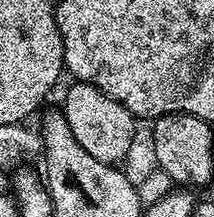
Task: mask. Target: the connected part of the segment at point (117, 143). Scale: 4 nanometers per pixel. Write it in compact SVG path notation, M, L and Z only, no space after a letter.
M73 81L72 87L64 94L62 109L66 116L66 124L70 124L70 132L74 132L74 140L94 156L99 162L123 163L123 158L132 150L132 141L136 138L137 119L118 100L110 100L106 92L94 88L85 82Z

